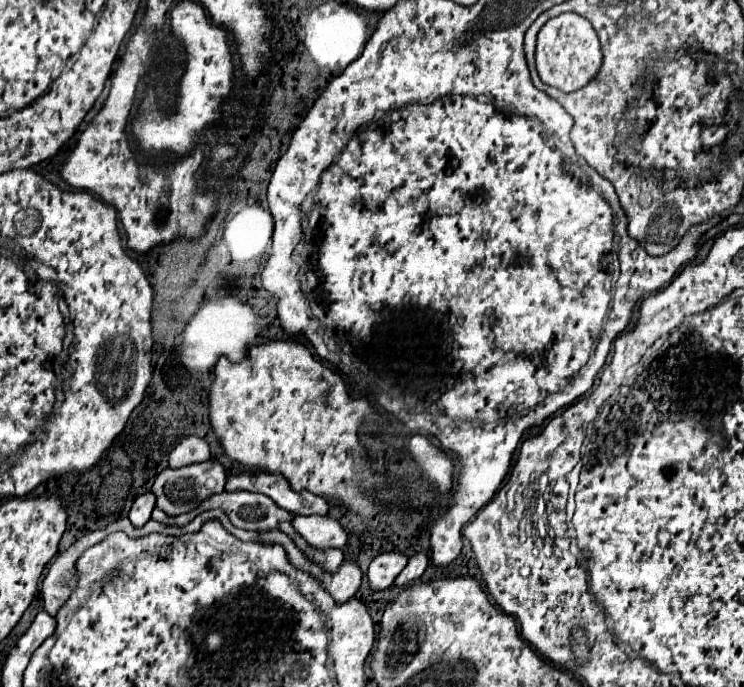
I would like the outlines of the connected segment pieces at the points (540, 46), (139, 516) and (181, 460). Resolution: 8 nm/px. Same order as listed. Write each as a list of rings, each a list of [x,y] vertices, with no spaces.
[[[566,12],[556,18],[550,18],[542,30],[538,32],[538,44],[536,44],[536,68],[538,76],[544,84],[554,86],[562,92],[574,92],[588,82],[592,82],[602,66],[602,50],[600,40],[596,36],[596,30],[592,24],[582,18],[580,14]]]
[[[144,492],[144,494],[140,494],[140,496],[134,500],[134,506],[132,506],[130,514],[128,514],[130,522],[132,522],[136,528],[142,528],[142,526],[150,520],[150,514],[152,514],[154,506],[156,506],[156,496],[154,496],[154,492]]]
[[[190,434],[176,444],[176,448],[168,456],[168,462],[172,468],[180,468],[194,462],[204,462],[208,458],[210,458],[208,442],[196,434]]]

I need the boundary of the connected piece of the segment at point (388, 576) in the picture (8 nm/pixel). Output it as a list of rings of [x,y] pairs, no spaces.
[[[400,552],[378,554],[368,568],[368,580],[370,580],[372,590],[390,588],[406,564],[408,564],[406,554],[400,554]]]

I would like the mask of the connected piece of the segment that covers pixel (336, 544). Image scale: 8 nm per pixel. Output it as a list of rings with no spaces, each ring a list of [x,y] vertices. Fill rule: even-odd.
[[[298,516],[294,518],[294,528],[314,548],[342,548],[348,540],[348,534],[340,526],[340,522],[332,516]]]

